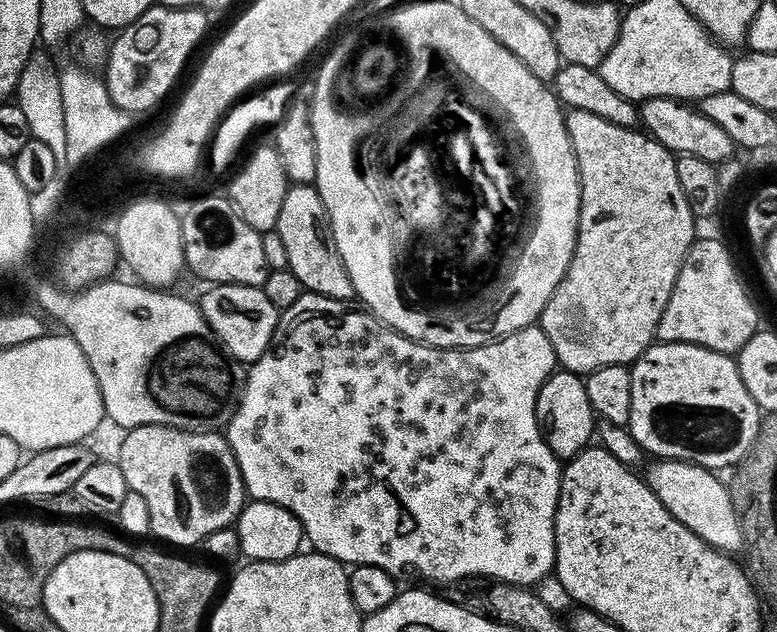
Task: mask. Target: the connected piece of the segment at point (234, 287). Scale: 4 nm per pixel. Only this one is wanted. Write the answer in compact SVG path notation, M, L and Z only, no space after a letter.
M217 284L210 287L198 300L198 307L223 346L240 363L256 361L267 349L277 328L280 310L271 305L263 287L241 284Z

